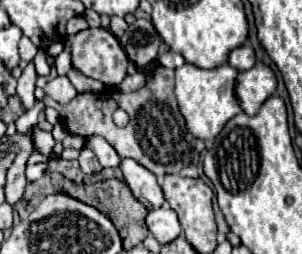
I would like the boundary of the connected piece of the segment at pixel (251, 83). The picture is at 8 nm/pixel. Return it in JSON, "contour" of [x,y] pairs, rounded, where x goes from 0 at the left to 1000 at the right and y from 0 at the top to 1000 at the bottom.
{"contour":[[[851,244],[831,276],[791,283],[778,362],[805,441],[844,457],[864,409],[911,362],[911,346],[917,346],[917,315],[904,276],[871,244]]]}

